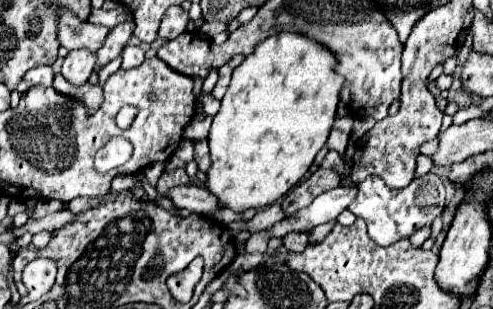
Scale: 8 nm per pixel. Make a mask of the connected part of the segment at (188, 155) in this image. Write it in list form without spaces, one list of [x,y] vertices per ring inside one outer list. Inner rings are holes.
[[[182,140],[180,142],[180,146],[178,146],[178,150],[174,152],[182,162],[190,162],[192,158],[194,158],[194,154],[192,154],[192,140]]]

